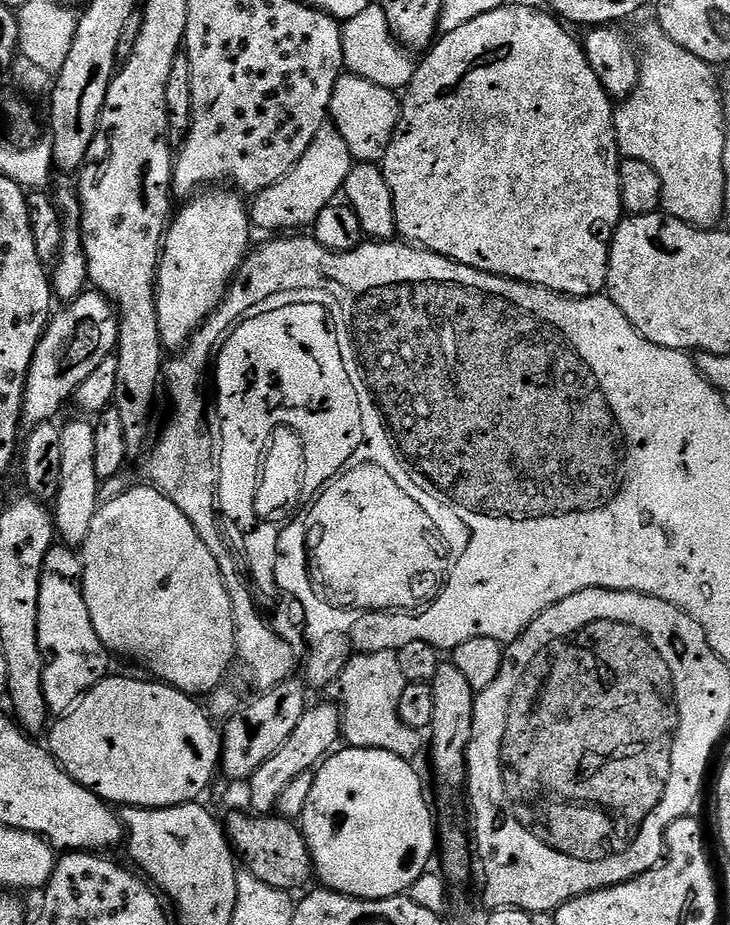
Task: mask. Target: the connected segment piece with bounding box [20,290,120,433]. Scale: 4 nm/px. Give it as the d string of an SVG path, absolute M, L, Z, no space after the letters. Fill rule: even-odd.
M85 290L78 299L69 301L64 308L55 313L48 322L48 328L40 340L40 345L32 366L28 371L28 382L24 391L24 409L20 415L20 427L25 433L33 432L38 426L57 419L56 415L64 408L67 400L71 401L76 395L76 388L106 362L106 358L116 351L116 343L120 341L120 322L118 313L103 294L95 290Z

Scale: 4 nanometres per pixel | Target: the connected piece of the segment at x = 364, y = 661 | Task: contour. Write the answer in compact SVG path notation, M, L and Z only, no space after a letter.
M362 652L353 655L346 670L342 670L338 681L340 688L340 734L343 743L349 748L369 748L370 750L386 750L390 754L398 754L398 758L412 762L420 751L425 751L426 740L419 731L406 722L398 714L398 702L402 699L402 690L409 684L396 652Z

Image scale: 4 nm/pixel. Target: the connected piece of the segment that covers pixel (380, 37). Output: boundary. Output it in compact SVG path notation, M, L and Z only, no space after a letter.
M372 3L354 18L345 21L341 32L345 69L351 75L366 78L375 85L395 92L408 86L415 72L415 61L411 60L411 53L397 43L395 36L392 35L385 11L379 3Z

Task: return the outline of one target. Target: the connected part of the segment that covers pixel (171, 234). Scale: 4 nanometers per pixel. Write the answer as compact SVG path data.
M206 190L197 194L187 201L188 204L184 209L175 213L174 219L169 223L166 229L166 235L160 254L160 266L156 269L156 313L158 314L158 330L160 331L160 341L164 344L165 349L180 350L192 339L192 336L204 325L204 321L220 307L220 304L228 295L229 287L236 274L244 264L244 258L250 251L248 244L248 232L250 233L250 208L247 203L243 204L241 197L232 190Z

